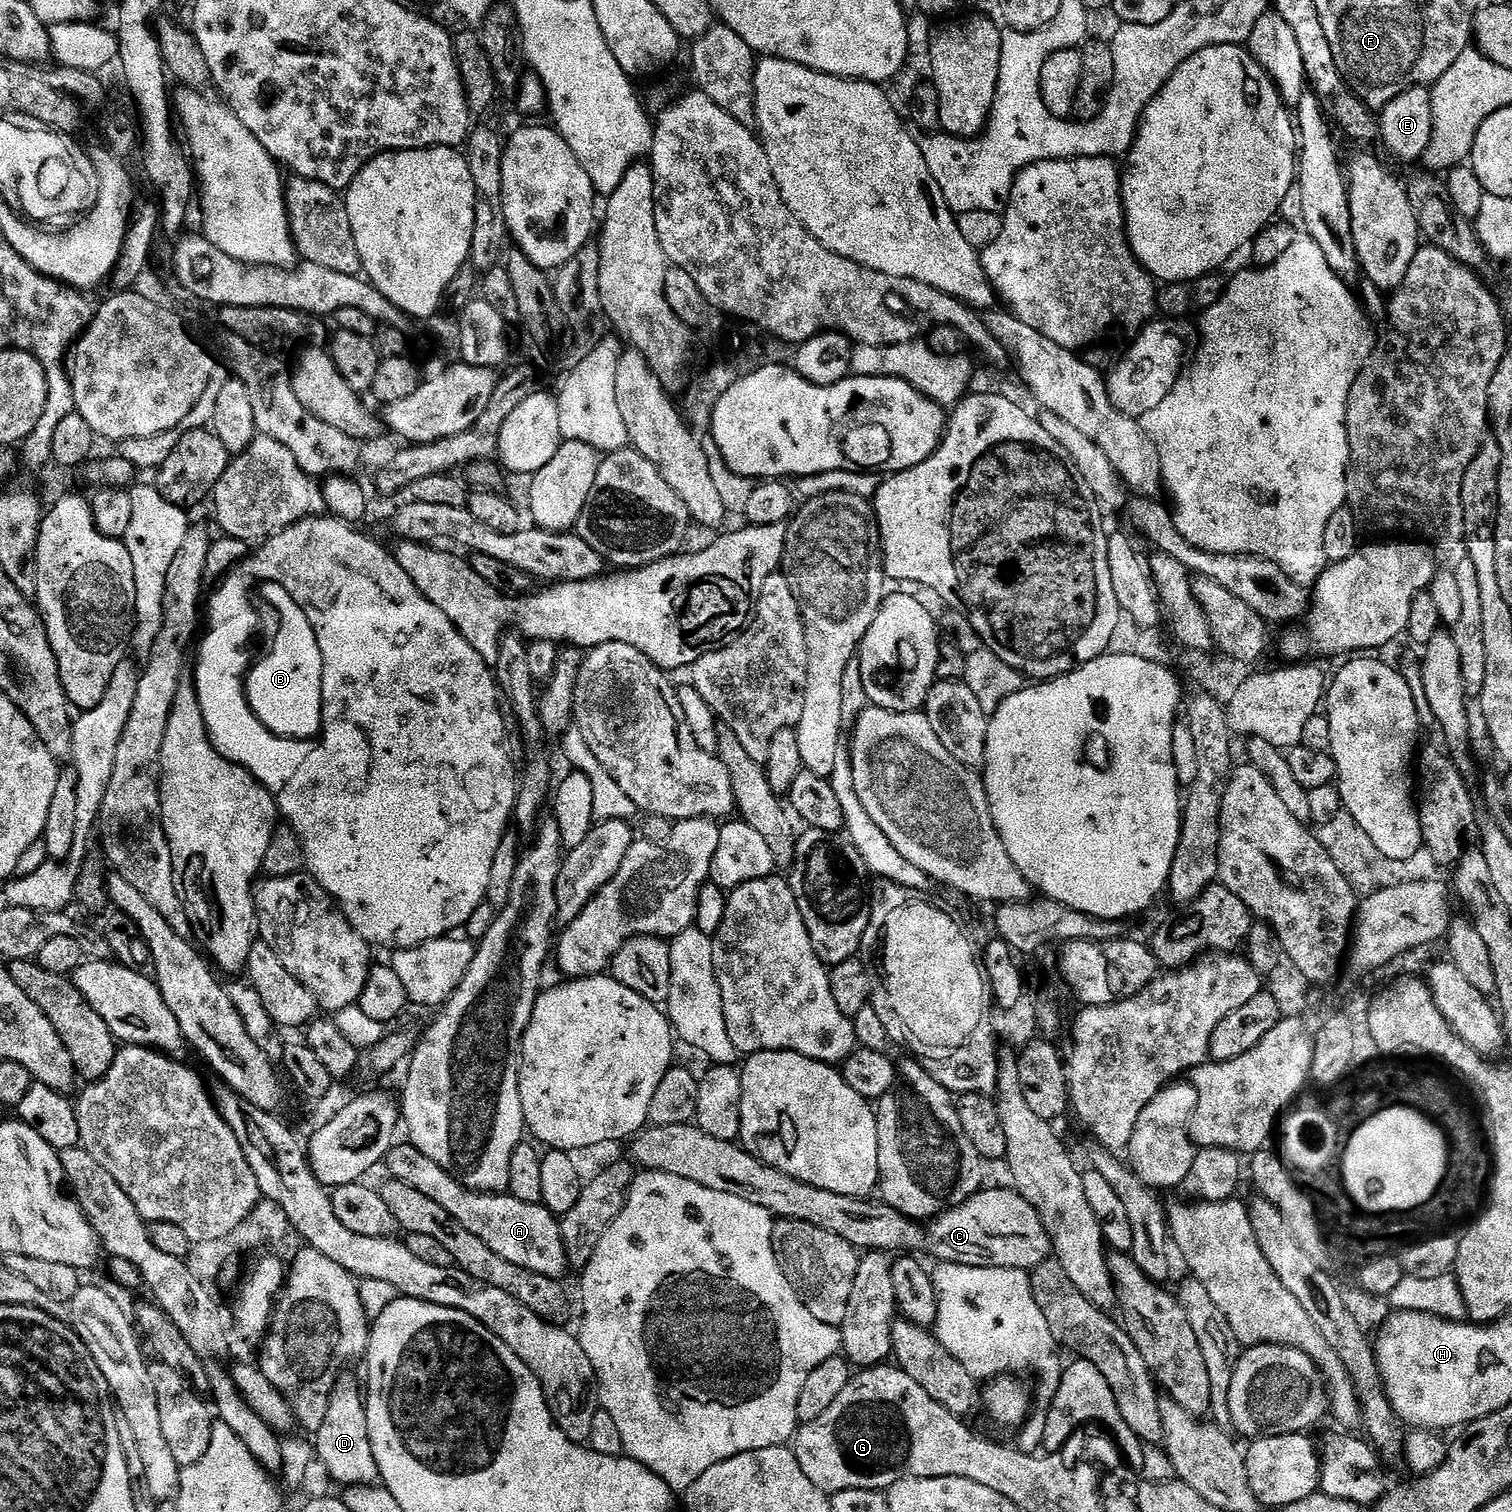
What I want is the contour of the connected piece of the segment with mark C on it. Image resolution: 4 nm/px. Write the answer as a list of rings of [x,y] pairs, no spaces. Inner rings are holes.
[[[695,1123],[683,1124],[682,1126],[648,1126],[631,1141],[631,1144],[631,1163],[636,1166],[641,1164],[639,1167],[643,1171],[678,1174],[678,1178],[690,1178],[690,1182],[698,1182],[698,1186],[706,1186],[710,1190],[722,1190],[722,1194],[734,1194],[734,1198],[746,1198],[746,1202],[754,1202],[754,1206],[762,1206],[762,1210],[766,1210],[773,1217],[781,1220],[810,1222],[810,1226],[818,1226],[818,1230],[830,1230],[834,1234],[838,1234],[838,1238],[850,1242],[852,1248],[863,1250],[864,1252],[886,1252],[889,1254],[920,1254],[916,1252],[925,1252],[926,1255],[933,1256],[933,1261],[942,1264],[961,1264],[962,1266],[978,1266],[979,1268],[1022,1268],[1025,1270],[1038,1267],[1043,1260],[1047,1260],[1053,1255],[1050,1234],[1046,1230],[1046,1226],[1042,1226],[1042,1218],[1038,1218],[1038,1212],[1034,1210],[1034,1206],[1030,1206],[1030,1202],[1026,1202],[1026,1198],[1022,1198],[1015,1190],[1008,1186],[1005,1186],[1005,1188],[981,1187],[980,1191],[975,1192],[969,1200],[962,1202],[957,1208],[946,1210],[941,1216],[935,1216],[935,1218],[923,1224],[921,1221],[912,1220],[910,1217],[904,1216],[886,1203],[877,1202],[877,1204],[868,1204],[872,1202],[859,1196],[834,1194],[834,1190],[818,1190],[818,1186],[810,1186],[806,1182],[798,1182],[798,1178],[790,1178],[790,1174],[782,1174],[782,1170],[774,1170],[774,1166],[766,1166],[761,1160],[750,1155],[739,1143],[723,1140],[722,1138],[713,1138],[710,1134],[703,1132],[701,1128],[697,1128]]]

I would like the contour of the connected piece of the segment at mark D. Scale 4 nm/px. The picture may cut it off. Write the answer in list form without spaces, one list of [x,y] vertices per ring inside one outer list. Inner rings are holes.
[[[342,1374],[336,1380],[330,1394],[330,1406],[326,1406],[326,1422],[314,1434],[314,1452],[324,1463],[324,1468],[340,1483],[340,1486],[354,1484],[375,1485],[380,1480],[378,1462],[374,1462],[374,1450],[370,1446],[368,1405],[366,1392],[354,1377]]]

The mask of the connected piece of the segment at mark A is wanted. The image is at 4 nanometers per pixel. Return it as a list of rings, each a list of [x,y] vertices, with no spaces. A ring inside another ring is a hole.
[[[407,1142],[393,1143],[386,1157],[387,1168],[387,1175],[391,1179],[406,1182],[406,1186],[410,1186],[412,1189],[420,1191],[421,1194],[426,1194],[426,1198],[438,1202],[438,1206],[442,1206],[442,1210],[446,1210],[446,1214],[450,1214],[450,1218],[454,1222],[458,1222],[458,1226],[463,1226],[466,1230],[470,1230],[470,1234],[482,1238],[482,1242],[486,1242],[486,1246],[490,1246],[490,1250],[494,1250],[494,1254],[506,1258],[506,1262],[514,1262],[514,1266],[523,1266],[525,1270],[534,1270],[534,1274],[546,1274],[546,1278],[554,1278],[558,1281],[563,1281],[564,1275],[569,1275],[570,1269],[566,1258],[566,1246],[562,1242],[560,1233],[560,1221],[549,1208],[544,1207],[543,1203],[531,1204],[522,1202],[510,1194],[470,1190],[459,1184],[449,1172],[442,1170],[442,1166],[438,1166],[438,1162],[426,1158],[426,1154],[422,1154],[413,1144]]]

